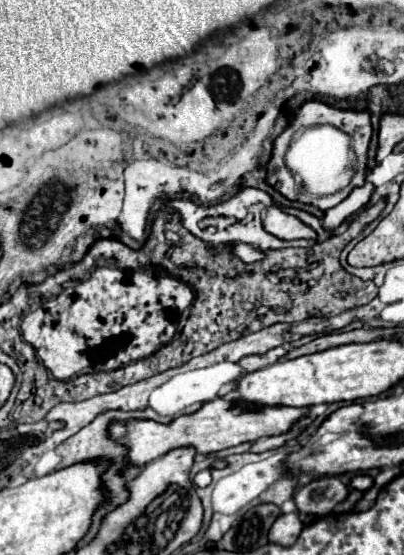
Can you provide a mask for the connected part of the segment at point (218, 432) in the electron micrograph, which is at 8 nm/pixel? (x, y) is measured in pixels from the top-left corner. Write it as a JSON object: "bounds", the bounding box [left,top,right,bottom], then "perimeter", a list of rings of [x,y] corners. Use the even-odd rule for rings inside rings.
{"bounds":[111,397,309,465],"perimeter":[[[223,397],[205,403],[197,413],[193,415],[181,415],[169,425],[155,423],[155,421],[129,421],[125,425],[113,423],[111,425],[111,437],[129,447],[129,461],[133,465],[147,465],[149,461],[157,459],[159,455],[165,455],[169,449],[175,447],[189,447],[193,445],[197,453],[215,453],[245,441],[257,441],[259,437],[271,437],[271,435],[283,435],[287,433],[297,421],[301,421],[309,413],[309,407],[287,407],[277,405],[275,409],[243,409],[237,399]]]}

